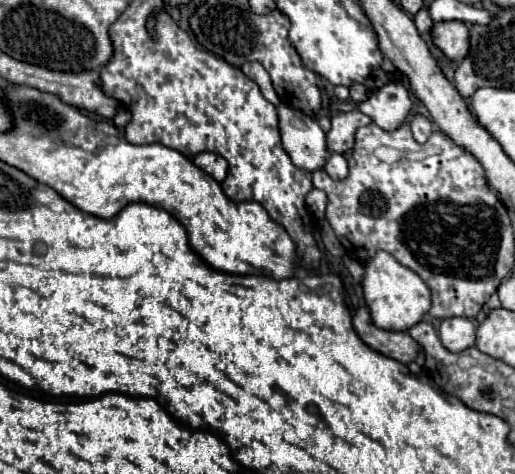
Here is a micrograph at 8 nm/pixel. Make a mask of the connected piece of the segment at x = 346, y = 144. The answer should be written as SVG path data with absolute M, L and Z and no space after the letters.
M336 112L332 114L332 130L326 134L328 152L346 154L354 146L354 134L364 122L362 112Z

